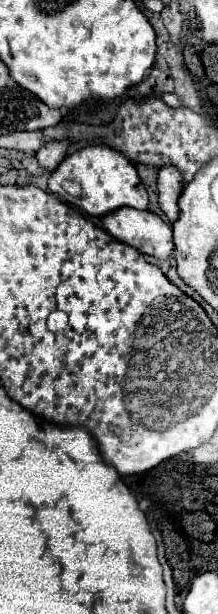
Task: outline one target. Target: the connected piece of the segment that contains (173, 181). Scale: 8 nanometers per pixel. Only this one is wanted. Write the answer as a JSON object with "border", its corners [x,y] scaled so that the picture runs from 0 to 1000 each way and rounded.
{"border":[[[748,267],[720,280],[720,329],[775,362],[803,362],[821,355],[812,326],[830,313],[839,313],[830,280],[794,267]]]}

